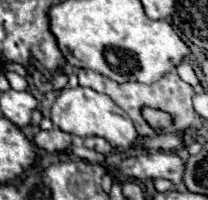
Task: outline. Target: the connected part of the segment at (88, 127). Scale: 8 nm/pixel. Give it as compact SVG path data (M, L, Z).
M86 87L62 89L60 95L52 103L50 119L64 133L78 135L82 139L98 135L98 137L104 137L112 147L116 147L120 151L128 151L130 145L134 143L136 135L138 135L132 121L130 121L130 117L108 95L98 93L94 89L86 89Z

